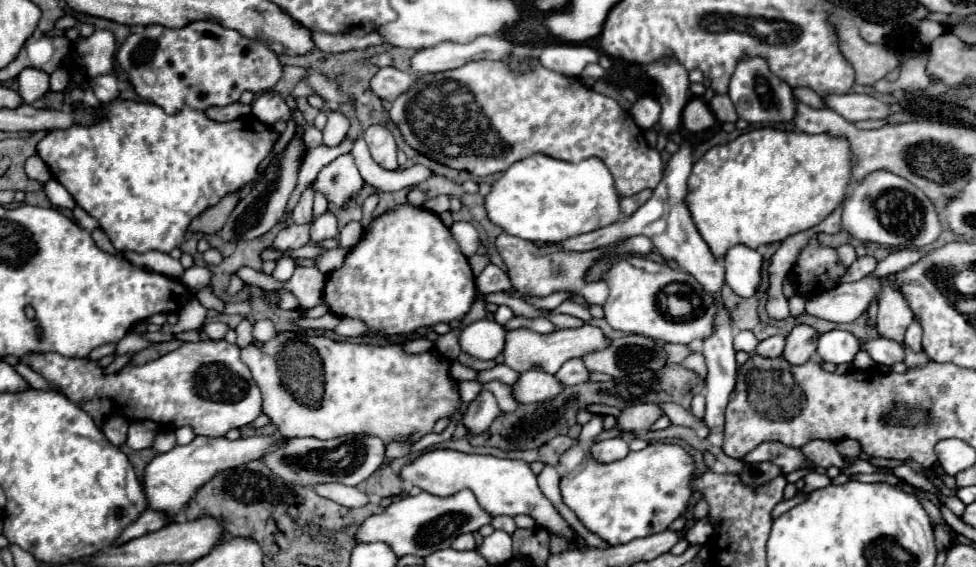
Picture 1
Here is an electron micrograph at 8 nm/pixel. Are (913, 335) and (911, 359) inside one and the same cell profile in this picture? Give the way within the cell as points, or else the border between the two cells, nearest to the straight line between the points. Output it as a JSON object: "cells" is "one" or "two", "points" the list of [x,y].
{"cells":"two","points":[[903,342],[906,343],[906,345],[908,345],[908,347],[910,347],[912,351],[915,351],[916,353],[923,352]]}

